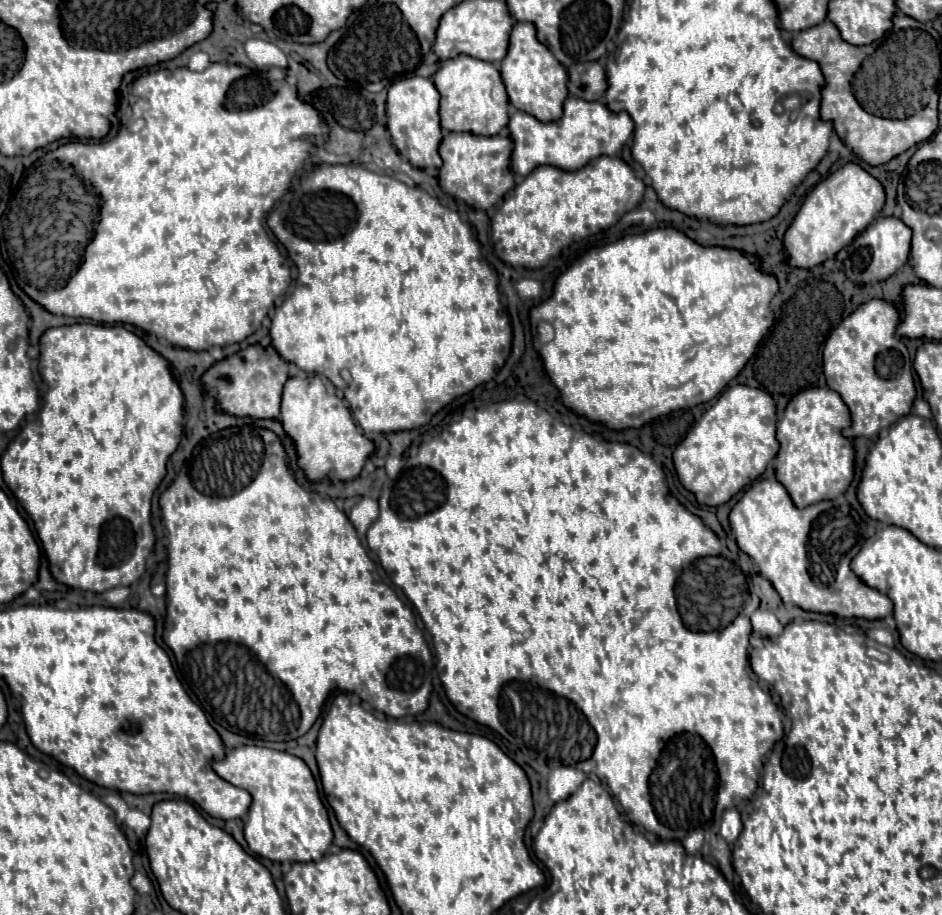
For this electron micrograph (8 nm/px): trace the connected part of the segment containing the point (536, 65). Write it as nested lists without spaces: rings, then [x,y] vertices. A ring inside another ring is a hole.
[[[532,22],[514,24],[510,34],[510,46],[500,66],[500,76],[506,84],[506,92],[514,108],[536,116],[540,122],[554,122],[562,116],[562,104],[568,96],[568,76],[564,66],[552,56],[552,52],[536,40],[536,28]]]

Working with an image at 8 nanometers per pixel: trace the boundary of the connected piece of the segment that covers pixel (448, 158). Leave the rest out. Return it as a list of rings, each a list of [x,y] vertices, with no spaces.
[[[446,132],[440,144],[440,156],[444,164],[438,170],[438,184],[446,194],[464,200],[470,208],[490,210],[500,202],[500,198],[506,192],[514,188],[514,176],[510,170],[510,152],[512,142],[508,136],[482,138],[472,134]]]

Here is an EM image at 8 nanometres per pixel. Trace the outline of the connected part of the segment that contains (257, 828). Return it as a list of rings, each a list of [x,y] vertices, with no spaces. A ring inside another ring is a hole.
[[[240,746],[224,760],[212,762],[212,770],[226,782],[250,792],[252,806],[244,824],[244,838],[254,854],[274,862],[312,862],[324,856],[334,834],[316,780],[300,758],[272,748]]]

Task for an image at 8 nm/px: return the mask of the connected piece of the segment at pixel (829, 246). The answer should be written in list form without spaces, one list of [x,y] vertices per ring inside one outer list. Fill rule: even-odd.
[[[846,164],[838,168],[826,180],[816,184],[788,226],[782,240],[786,262],[792,268],[812,268],[828,258],[834,258],[840,248],[850,244],[854,236],[866,228],[866,224],[882,210],[882,206],[884,190],[876,178],[872,178],[858,164]]]

